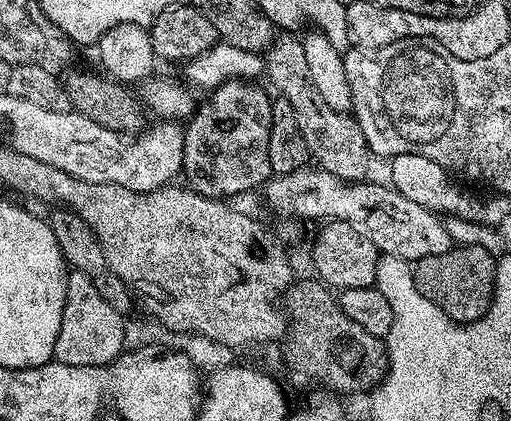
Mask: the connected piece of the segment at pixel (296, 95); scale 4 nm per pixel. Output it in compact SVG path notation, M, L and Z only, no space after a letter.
M279 34L264 52L265 78L270 79L269 86L275 92L278 90L277 94L286 99L288 105L292 105L296 122L300 124L300 133L304 133L304 141L308 141L313 162L319 168L348 183L365 180L369 176L366 174L370 171L372 156L360 125L354 120L353 114L332 109L332 105L326 104L324 97L320 97L316 85L312 85L312 76L308 74L302 40L298 37L293 39L290 35L293 34Z

